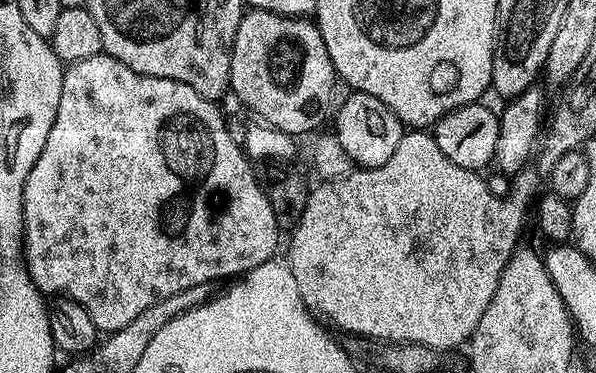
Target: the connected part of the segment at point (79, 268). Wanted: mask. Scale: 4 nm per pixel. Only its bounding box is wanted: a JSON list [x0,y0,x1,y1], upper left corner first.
[22,55,281,335]

